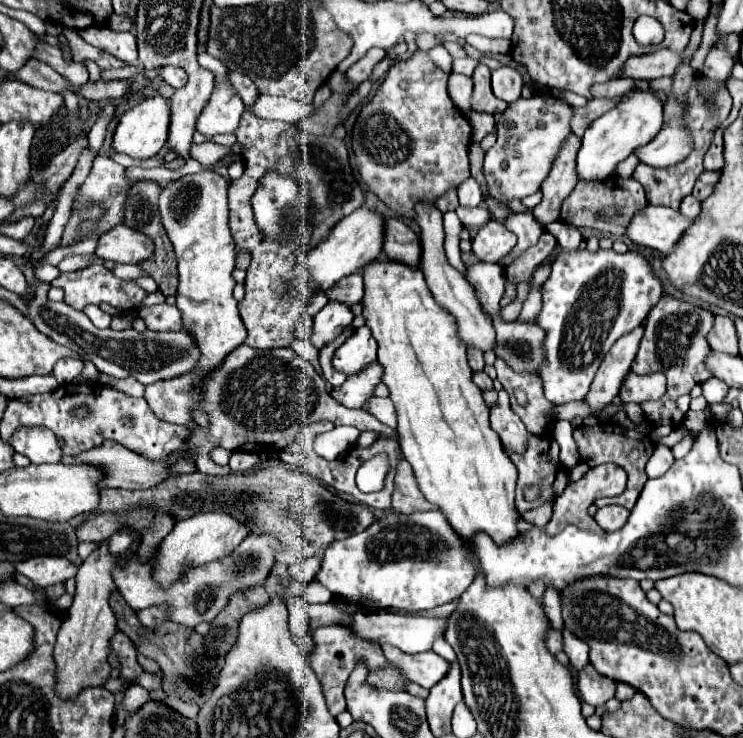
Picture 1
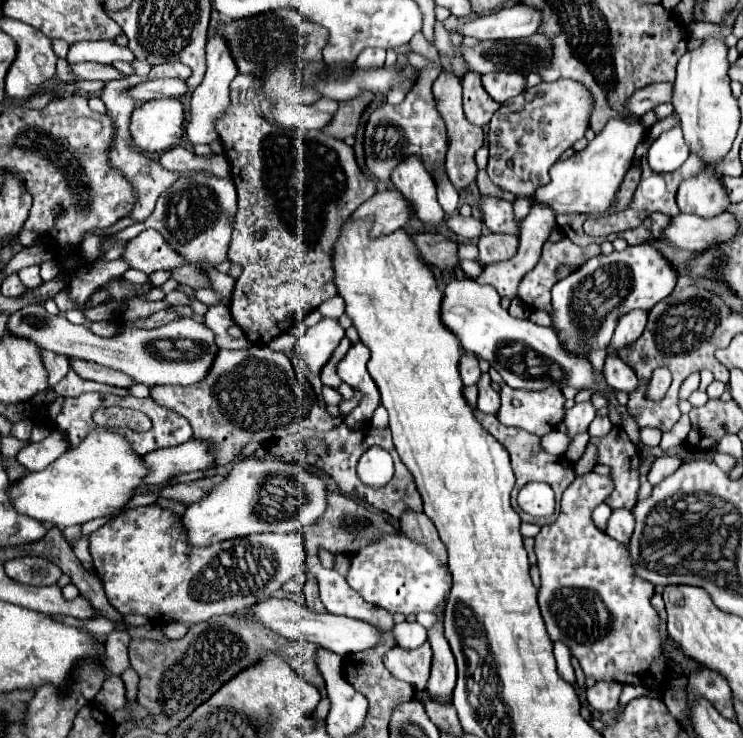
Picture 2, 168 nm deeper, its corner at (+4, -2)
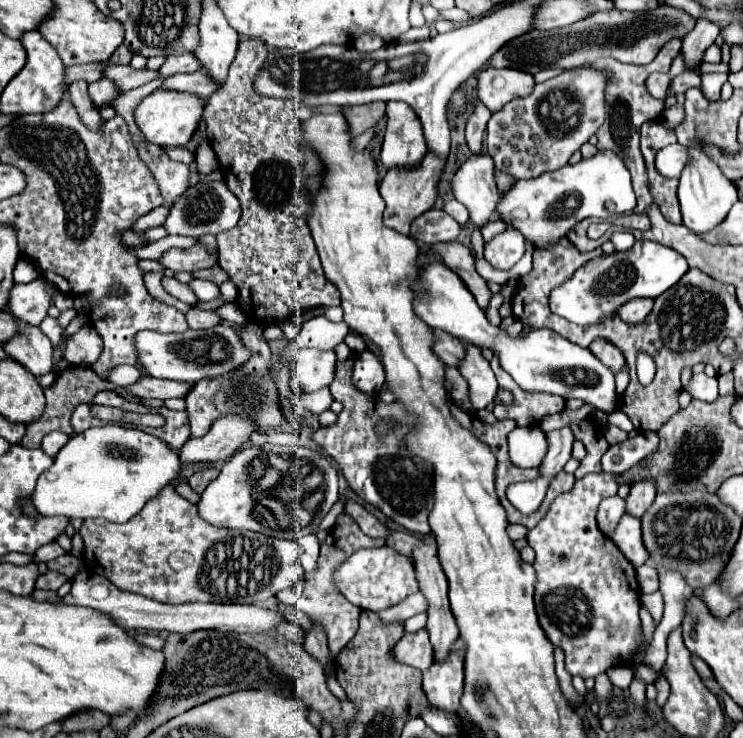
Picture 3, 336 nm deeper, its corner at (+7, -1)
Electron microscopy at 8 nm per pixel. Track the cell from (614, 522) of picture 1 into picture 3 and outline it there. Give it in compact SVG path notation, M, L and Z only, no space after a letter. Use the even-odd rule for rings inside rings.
M625 513L611 533L611 539L633 563L633 567L641 567L647 561L649 555L645 555L645 547L641 543L641 523L637 517Z

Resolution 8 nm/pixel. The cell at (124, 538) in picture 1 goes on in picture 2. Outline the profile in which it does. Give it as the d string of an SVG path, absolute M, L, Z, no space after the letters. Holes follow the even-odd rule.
M158 504L128 508L120 516L110 518L94 534L90 534L90 554L96 576L104 584L108 602L120 614L142 614L150 620L198 624L218 614L238 612L246 606L262 602L280 590L284 582L306 572L304 536L300 534L252 534L236 540L196 548L188 544L182 518Z

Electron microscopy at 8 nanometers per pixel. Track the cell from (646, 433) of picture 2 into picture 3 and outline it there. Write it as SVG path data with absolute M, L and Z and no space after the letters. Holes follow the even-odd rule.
M615 411L613 415L609 415L609 423L611 423L611 425L617 425L619 429L623 429L623 431L627 431L627 433L633 433L633 431L635 431L633 423L629 421L629 417L627 417L625 413L621 413L621 411Z

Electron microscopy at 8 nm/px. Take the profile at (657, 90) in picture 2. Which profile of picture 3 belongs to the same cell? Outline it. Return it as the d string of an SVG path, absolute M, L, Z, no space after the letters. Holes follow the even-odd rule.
M687 71L673 77L671 79L671 85L669 85L669 95L681 95L685 93L689 87L699 87L701 85L701 79L699 75L689 75Z

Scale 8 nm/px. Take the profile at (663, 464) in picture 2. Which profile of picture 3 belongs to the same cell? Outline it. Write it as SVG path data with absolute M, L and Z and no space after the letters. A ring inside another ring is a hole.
M643 479L643 481L635 481L631 485L631 495L625 499L627 501L627 513L641 517L645 513L645 507L649 507L649 503L653 501L657 489L655 483L651 479Z

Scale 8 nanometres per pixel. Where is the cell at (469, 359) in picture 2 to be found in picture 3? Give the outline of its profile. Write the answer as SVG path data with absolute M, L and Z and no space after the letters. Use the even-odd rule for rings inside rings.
M435 331L437 343L435 343L435 353L447 367L457 367L465 359L465 345L461 339L453 339L453 335L445 335L441 331Z

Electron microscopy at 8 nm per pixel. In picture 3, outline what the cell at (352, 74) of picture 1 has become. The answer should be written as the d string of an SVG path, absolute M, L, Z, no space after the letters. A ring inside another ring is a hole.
M361 35L361 39L355 41L355 49L361 51L361 53L371 53L371 51L377 51L385 45L383 39L377 39L377 35Z

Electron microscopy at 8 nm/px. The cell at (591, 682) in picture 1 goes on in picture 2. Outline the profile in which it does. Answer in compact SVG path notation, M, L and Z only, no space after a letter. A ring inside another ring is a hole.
M596 682L586 690L588 702L598 712L612 712L618 708L618 698L622 692L622 684L616 682Z

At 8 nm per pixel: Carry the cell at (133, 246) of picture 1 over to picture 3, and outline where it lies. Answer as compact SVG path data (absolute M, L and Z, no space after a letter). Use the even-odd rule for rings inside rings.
M195 245L191 249L169 249L161 255L159 263L165 269L171 271L197 271L197 269L207 269L217 263L213 255L207 253L203 245Z

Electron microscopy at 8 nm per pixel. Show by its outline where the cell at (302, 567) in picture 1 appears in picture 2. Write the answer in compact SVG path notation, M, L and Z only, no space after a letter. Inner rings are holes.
M300 574L300 576L292 578L290 582L286 582L282 588L284 588L286 592L290 592L290 594L302 594L304 584L306 584L306 574Z

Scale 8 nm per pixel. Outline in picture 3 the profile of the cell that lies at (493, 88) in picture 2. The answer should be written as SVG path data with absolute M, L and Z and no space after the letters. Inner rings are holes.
M485 69L477 77L477 95L491 113L499 111L515 97L529 95L533 87L533 75L517 69Z

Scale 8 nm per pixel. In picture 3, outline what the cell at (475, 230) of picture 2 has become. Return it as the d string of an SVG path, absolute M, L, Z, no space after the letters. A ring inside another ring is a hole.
M429 209L411 223L411 237L427 245L439 241L453 241L461 233L461 225L443 209Z

